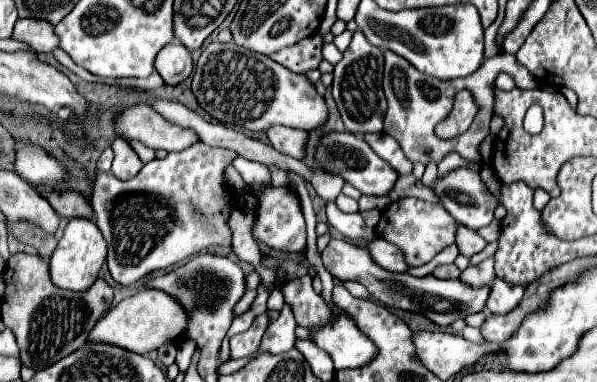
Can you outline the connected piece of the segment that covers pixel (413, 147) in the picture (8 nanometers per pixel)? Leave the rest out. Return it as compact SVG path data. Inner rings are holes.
M390 50L384 52L384 58L386 58L384 94L386 94L386 100L388 100L388 110L386 110L386 116L384 116L384 132L400 144L400 148L404 150L404 156L410 162L420 162L424 166L428 166L430 162L438 164L448 152L458 152L460 156L464 156L468 160L478 160L480 162L478 146L490 132L488 124L490 124L490 118L492 118L493 89L498 72L505 72L515 77L516 86L520 89L534 89L540 86L536 78L534 76L530 78L529 71L522 64L518 64L512 54L506 54L506 52L500 52L498 56L484 60L483 64L473 74L454 80L428 78L426 74L418 72L408 60L400 58L398 54L394 54ZM464 89L472 92L476 104L480 106L480 112L478 112L474 124L464 134L460 134L456 138L450 138L450 140L438 138L434 128L440 124L440 120L448 118L448 114L452 112L454 96Z

